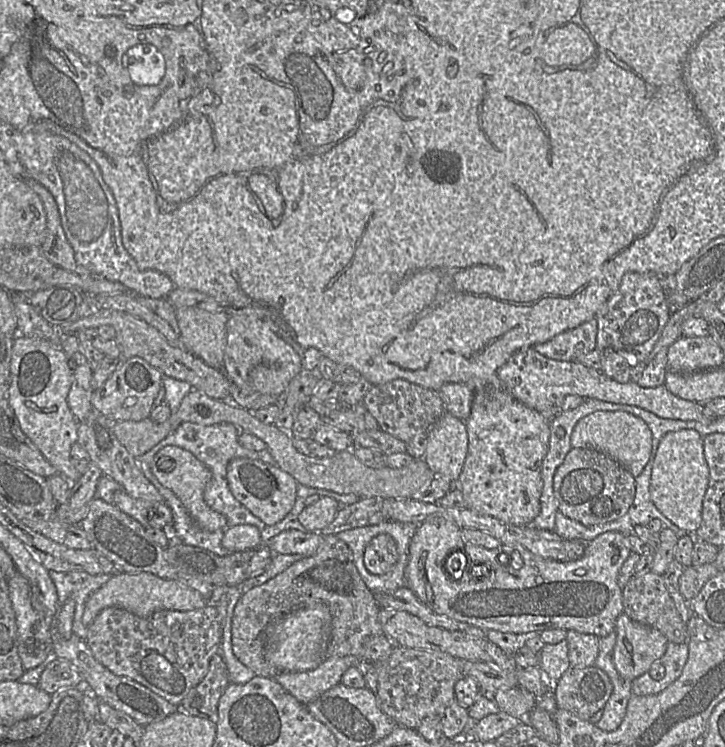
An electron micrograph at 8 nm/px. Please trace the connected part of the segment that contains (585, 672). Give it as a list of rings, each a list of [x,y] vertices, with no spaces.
[[[595,666],[570,667],[557,682],[552,683],[552,689],[558,708],[567,710],[581,719],[596,724],[601,719],[604,707],[613,692],[613,684],[609,676]]]

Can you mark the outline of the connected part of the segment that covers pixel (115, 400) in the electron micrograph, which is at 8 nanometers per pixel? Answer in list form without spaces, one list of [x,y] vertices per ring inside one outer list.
[[[140,357],[122,360],[105,383],[94,390],[91,403],[94,409],[113,421],[140,421],[150,416],[154,400],[162,387],[163,374]]]

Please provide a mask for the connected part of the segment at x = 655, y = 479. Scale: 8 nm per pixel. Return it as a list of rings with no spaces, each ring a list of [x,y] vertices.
[[[684,429],[666,434],[659,443],[650,481],[650,497],[656,508],[674,525],[695,533],[702,523],[703,500],[709,484],[704,437]]]

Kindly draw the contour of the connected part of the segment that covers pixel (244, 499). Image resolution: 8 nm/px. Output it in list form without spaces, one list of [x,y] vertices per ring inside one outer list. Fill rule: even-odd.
[[[235,458],[228,464],[227,481],[236,500],[266,525],[284,519],[295,504],[298,482],[276,465],[258,459]]]

